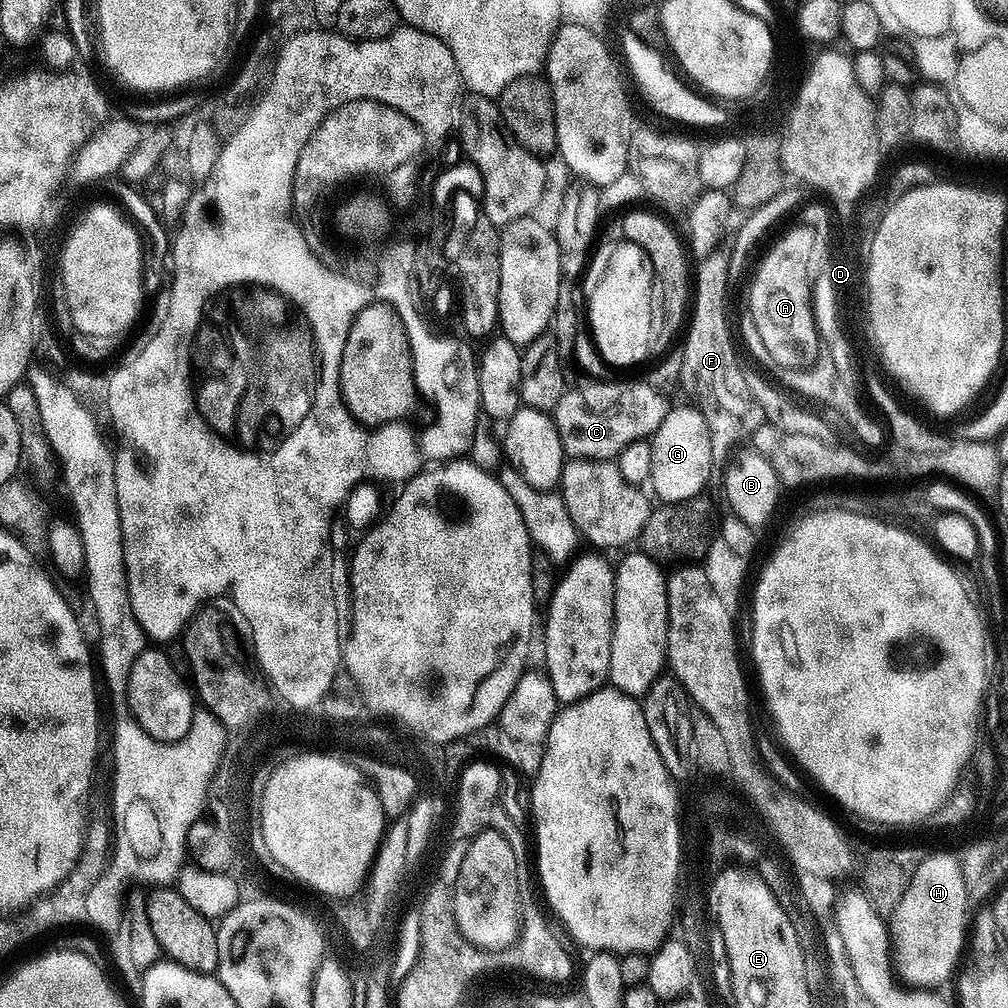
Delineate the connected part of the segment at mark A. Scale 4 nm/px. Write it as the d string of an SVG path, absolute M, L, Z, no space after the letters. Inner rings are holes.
M808 231L784 235L784 241L773 239L756 264L752 285L748 288L747 315L754 318L754 330L762 338L768 360L777 368L806 368L821 355L820 337L812 316L811 286L802 277L810 250Z

